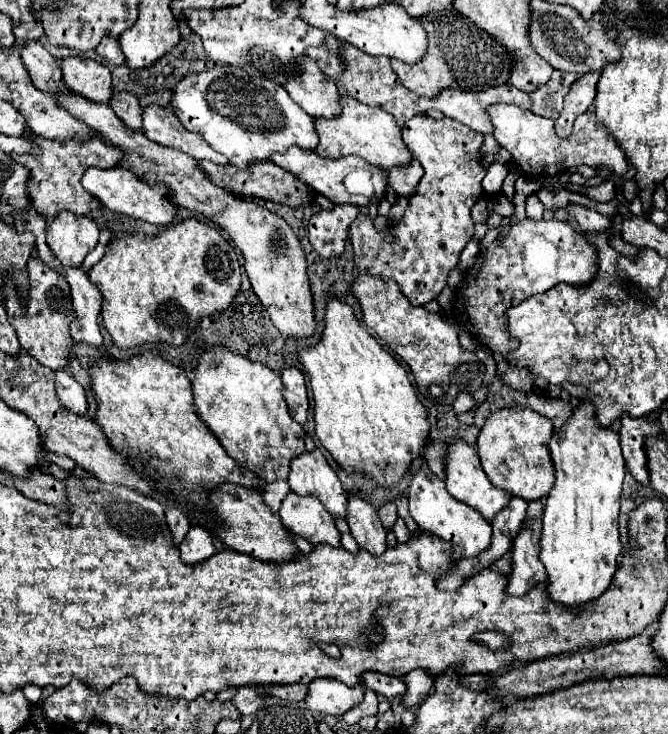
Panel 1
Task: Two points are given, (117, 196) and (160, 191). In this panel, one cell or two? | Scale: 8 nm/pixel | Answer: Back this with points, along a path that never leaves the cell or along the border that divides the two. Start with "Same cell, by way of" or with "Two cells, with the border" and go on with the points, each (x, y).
Same cell, by way of (130, 184), (146, 191)

